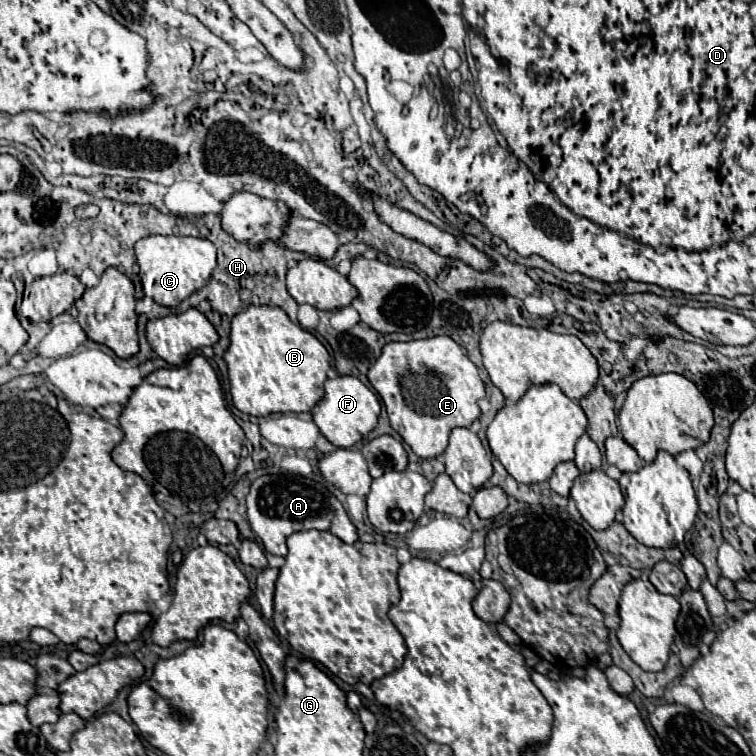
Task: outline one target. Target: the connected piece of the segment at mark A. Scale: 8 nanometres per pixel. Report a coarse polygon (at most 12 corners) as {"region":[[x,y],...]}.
{"region":[[263,474],[247,520],[269,554],[301,530],[359,540],[343,504],[319,482]]}

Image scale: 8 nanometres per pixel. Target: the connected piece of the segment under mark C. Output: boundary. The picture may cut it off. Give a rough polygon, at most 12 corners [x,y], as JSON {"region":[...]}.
{"region":[[145,236],[143,292],[177,306],[217,266],[213,242]]}

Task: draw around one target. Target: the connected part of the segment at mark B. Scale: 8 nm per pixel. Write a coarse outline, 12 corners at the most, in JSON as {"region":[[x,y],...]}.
{"region":[[281,308],[231,320],[233,406],[309,412],[327,348]]}

